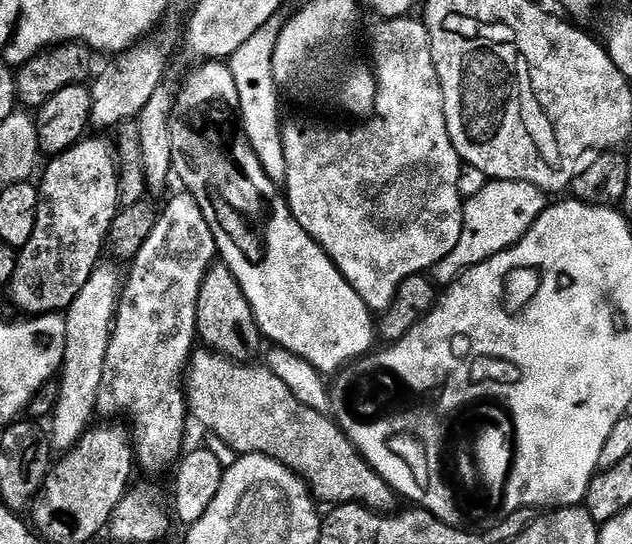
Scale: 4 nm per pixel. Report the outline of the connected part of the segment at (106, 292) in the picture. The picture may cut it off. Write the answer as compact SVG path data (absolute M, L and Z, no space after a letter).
M100 262L95 272L85 281L85 289L77 293L65 312L67 320L67 356L61 371L63 384L59 387L59 404L51 419L49 443L56 452L66 453L76 447L83 432L92 426L91 415L96 410L98 387L101 385L102 367L106 350L109 349L112 324L115 322L116 306L121 296L121 275L107 264Z

